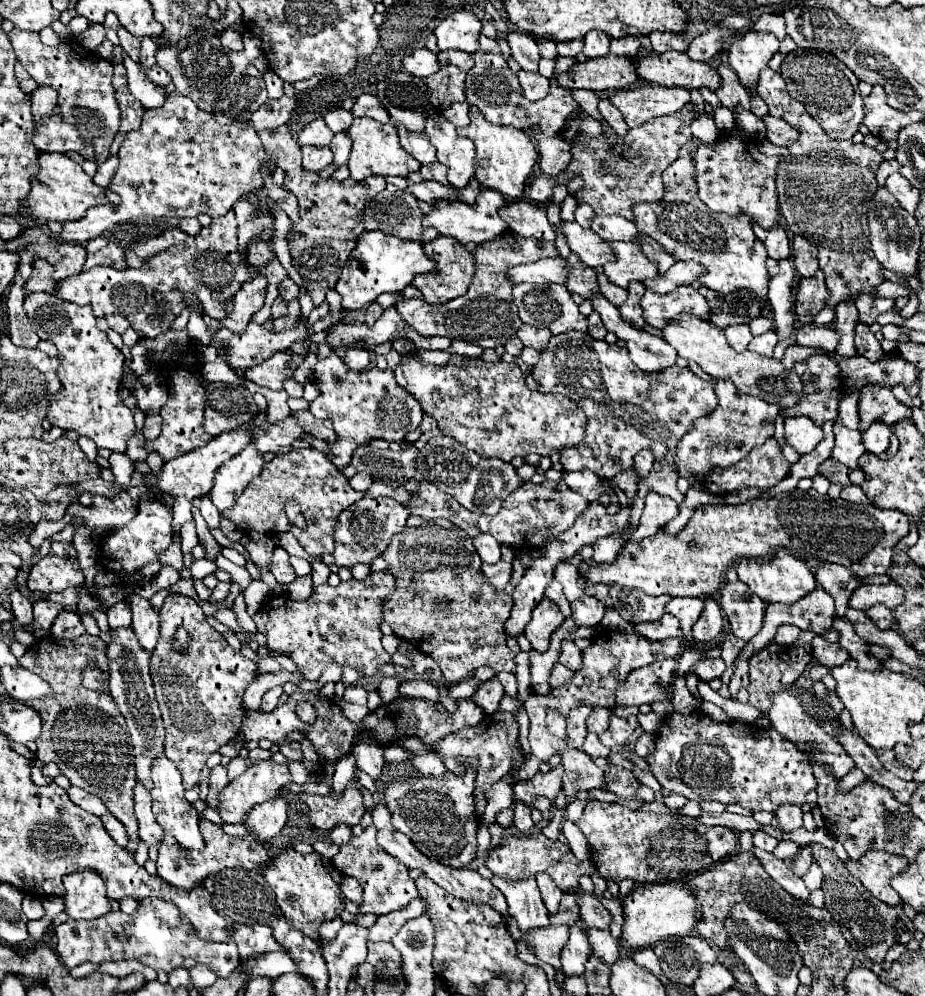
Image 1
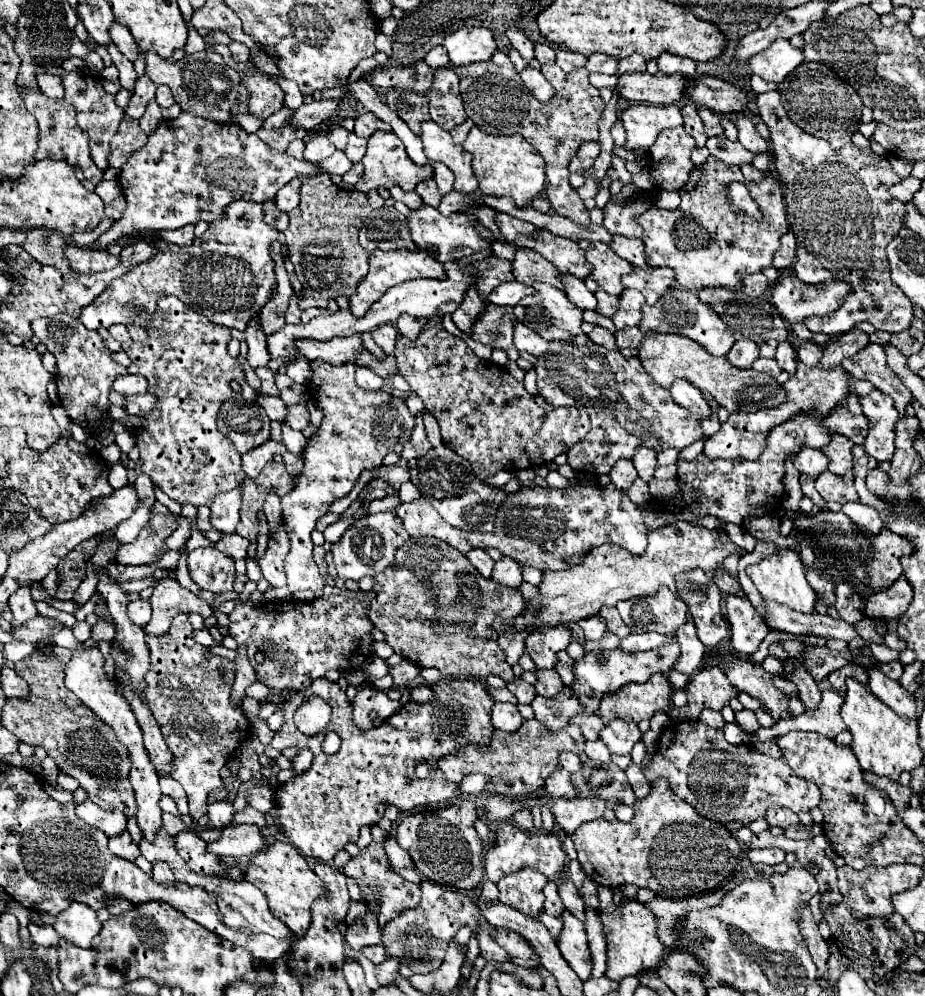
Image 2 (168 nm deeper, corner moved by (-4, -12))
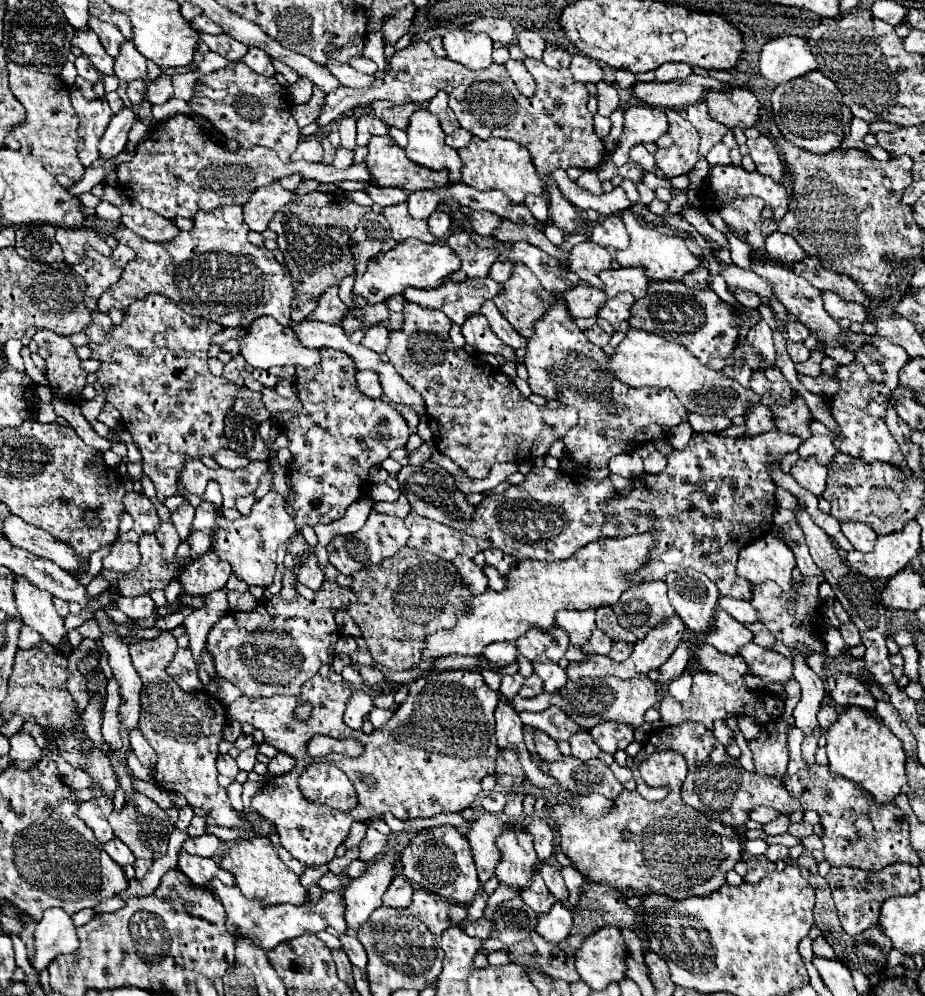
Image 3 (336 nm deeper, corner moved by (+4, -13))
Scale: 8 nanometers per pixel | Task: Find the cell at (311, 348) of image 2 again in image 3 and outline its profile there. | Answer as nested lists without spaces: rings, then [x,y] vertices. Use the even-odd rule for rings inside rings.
[[[260,317],[260,319],[252,321],[246,327],[246,335],[240,337],[238,343],[240,343],[240,347],[238,347],[240,355],[254,369],[270,369],[274,365],[302,365],[302,367],[312,367],[312,365],[316,365],[320,361],[318,349],[300,347],[300,343],[296,343],[296,335],[292,335],[292,329],[282,327],[272,317]]]

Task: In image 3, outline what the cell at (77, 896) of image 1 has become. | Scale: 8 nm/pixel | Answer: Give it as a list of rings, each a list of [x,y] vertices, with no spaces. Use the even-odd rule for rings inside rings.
[[[46,909],[34,931],[34,953],[30,955],[30,965],[36,971],[42,971],[56,957],[72,955],[78,945],[76,927],[70,915],[62,909]]]

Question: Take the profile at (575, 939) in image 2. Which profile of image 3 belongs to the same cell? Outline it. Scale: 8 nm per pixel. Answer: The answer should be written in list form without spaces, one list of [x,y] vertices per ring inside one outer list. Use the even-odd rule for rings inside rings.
[[[554,903],[548,913],[538,915],[536,933],[548,941],[556,941],[556,943],[564,941],[570,929],[572,929],[572,913],[562,903]]]

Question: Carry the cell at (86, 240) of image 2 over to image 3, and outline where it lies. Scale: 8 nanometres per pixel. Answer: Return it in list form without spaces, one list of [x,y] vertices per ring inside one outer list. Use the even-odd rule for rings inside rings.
[[[124,201],[124,205],[120,207],[122,209],[122,223],[134,231],[136,235],[148,239],[148,241],[158,241],[158,243],[164,243],[166,239],[174,239],[174,235],[180,233],[180,229],[156,215],[156,211],[150,211],[150,209],[144,209],[140,203],[132,203],[132,201]]]

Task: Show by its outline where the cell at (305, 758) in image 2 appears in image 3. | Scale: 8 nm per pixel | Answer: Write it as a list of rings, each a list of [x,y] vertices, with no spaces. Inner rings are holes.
[[[278,753],[274,759],[270,759],[270,763],[268,763],[268,773],[270,773],[270,775],[284,775],[284,773],[292,771],[294,765],[296,765],[296,761],[294,761],[290,755]]]

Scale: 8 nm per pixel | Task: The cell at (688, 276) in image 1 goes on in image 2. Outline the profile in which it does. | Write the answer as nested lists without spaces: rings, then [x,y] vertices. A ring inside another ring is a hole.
[[[654,268],[650,272],[634,270],[634,274],[624,276],[622,282],[626,288],[640,290],[646,298],[646,304],[654,304],[660,298],[660,294],[664,294],[664,292],[668,292],[668,288],[676,286],[674,270],[670,270],[670,268]]]

